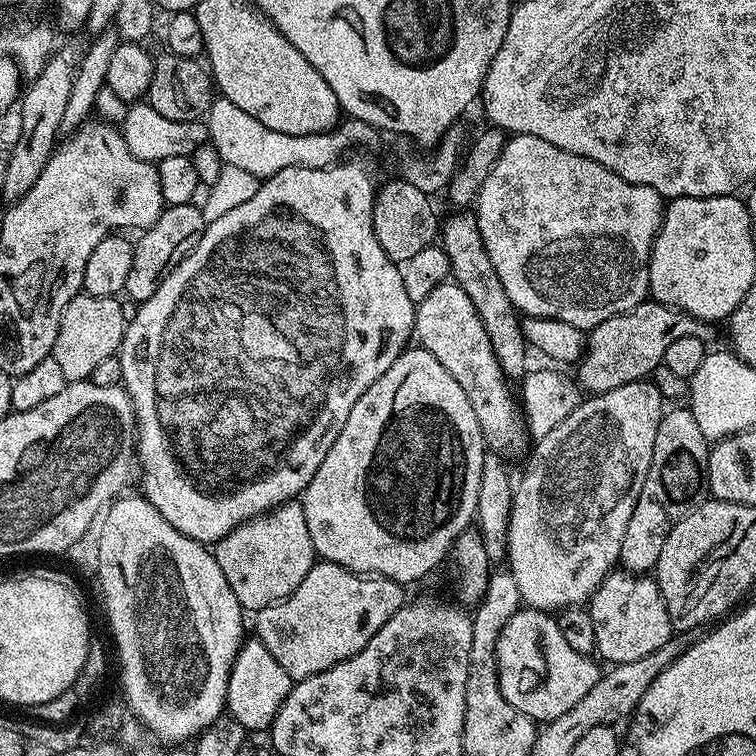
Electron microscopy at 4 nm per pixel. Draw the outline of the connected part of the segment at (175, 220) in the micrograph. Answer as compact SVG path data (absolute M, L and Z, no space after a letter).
M195 203L165 207L158 219L139 233L140 241L135 241L132 250L130 274L126 274L125 297L129 296L135 302L149 300L154 290L158 290L160 281L195 250L206 227L206 216L196 207Z

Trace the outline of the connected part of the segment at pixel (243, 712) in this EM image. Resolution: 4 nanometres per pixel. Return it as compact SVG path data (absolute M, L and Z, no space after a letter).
M255 638L245 639L238 654L234 658L234 666L230 670L228 683L228 702L226 712L233 720L237 720L249 733L271 729L274 718L286 698L290 694L293 680L282 666L274 659L274 654L262 646Z

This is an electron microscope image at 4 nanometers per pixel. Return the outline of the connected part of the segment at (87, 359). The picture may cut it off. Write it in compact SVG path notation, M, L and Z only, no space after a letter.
M81 291L79 296L70 298L70 302L66 302L66 310L62 310L62 322L58 326L58 338L54 338L54 346L52 347L52 357L62 369L65 381L91 378L101 362L119 353L126 327L126 312L124 316L124 308L119 304L120 302L114 296L91 296L86 291Z

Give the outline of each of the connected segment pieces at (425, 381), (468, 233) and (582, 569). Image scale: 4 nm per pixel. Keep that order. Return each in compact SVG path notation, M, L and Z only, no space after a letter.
M409 346L401 352L399 358L374 382L374 386L367 388L354 402L354 410L350 410L350 418L346 418L346 426L342 426L342 434L330 446L326 458L322 458L322 466L310 478L310 482L302 493L302 503L306 514L306 526L310 529L310 542L314 546L317 557L329 564L337 564L351 572L367 574L369 576L385 576L405 586L411 586L415 580L428 576L440 563L445 563L446 557L452 551L452 545L464 532L469 531L473 523L476 507L478 506L478 482L482 482L482 462L486 455L484 435L480 429L478 418L474 418L474 406L470 406L470 398L466 398L466 390L454 382L450 370L434 358L426 349L419 346Z
M456 210L451 214L453 216L442 224L442 247L450 258L451 279L466 290L470 302L474 302L474 310L478 310L478 318L482 318L482 326L486 326L490 346L494 346L494 358L498 358L498 366L502 366L504 375L509 378L523 377L530 368L530 349L524 337L521 313L510 302L506 286L502 286L502 278L498 278L498 270L494 270L494 262L490 262L490 254L486 254L486 244L482 242L475 215L468 210Z
M647 379L635 380L626 386L618 386L614 390L597 392L581 399L577 408L569 416L562 418L550 434L539 437L531 445L528 465L524 468L524 477L519 477L512 493L512 513L508 527L508 558L507 571L511 572L514 582L518 582L520 599L527 607L536 608L539 612L556 614L561 609L572 605L583 605L591 600L593 594L600 588L608 573L617 567L622 538L626 535L626 526L630 526L630 514L634 514L634 506L638 502L638 494L642 494L642 482L646 482L646 470L650 470L650 458L654 458L654 438L658 438L658 422L665 411L666 403L660 397L660 392Z

